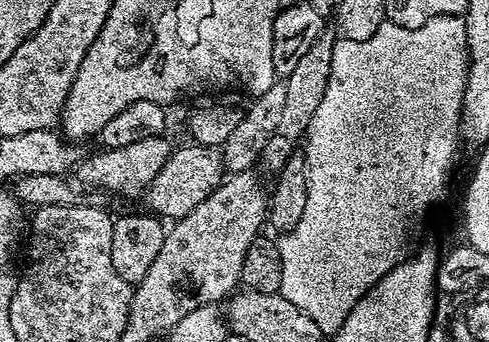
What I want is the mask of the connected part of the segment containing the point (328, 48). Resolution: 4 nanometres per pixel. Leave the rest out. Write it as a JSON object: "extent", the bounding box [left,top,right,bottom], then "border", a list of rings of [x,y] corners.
{"extent":[260,25,337,175],"border":[[[327,25],[320,33],[319,39],[311,45],[310,50],[303,55],[302,61],[292,71],[291,75],[284,78],[283,83],[287,87],[287,100],[284,105],[283,116],[279,127],[267,139],[267,147],[263,147],[260,168],[265,168],[270,175],[280,173],[281,168],[291,159],[293,153],[298,152],[306,131],[311,127],[311,119],[319,108],[319,102],[323,99],[323,91],[327,91],[327,79],[331,73],[331,58],[334,55],[334,43],[337,40],[337,31],[334,26]]]}

